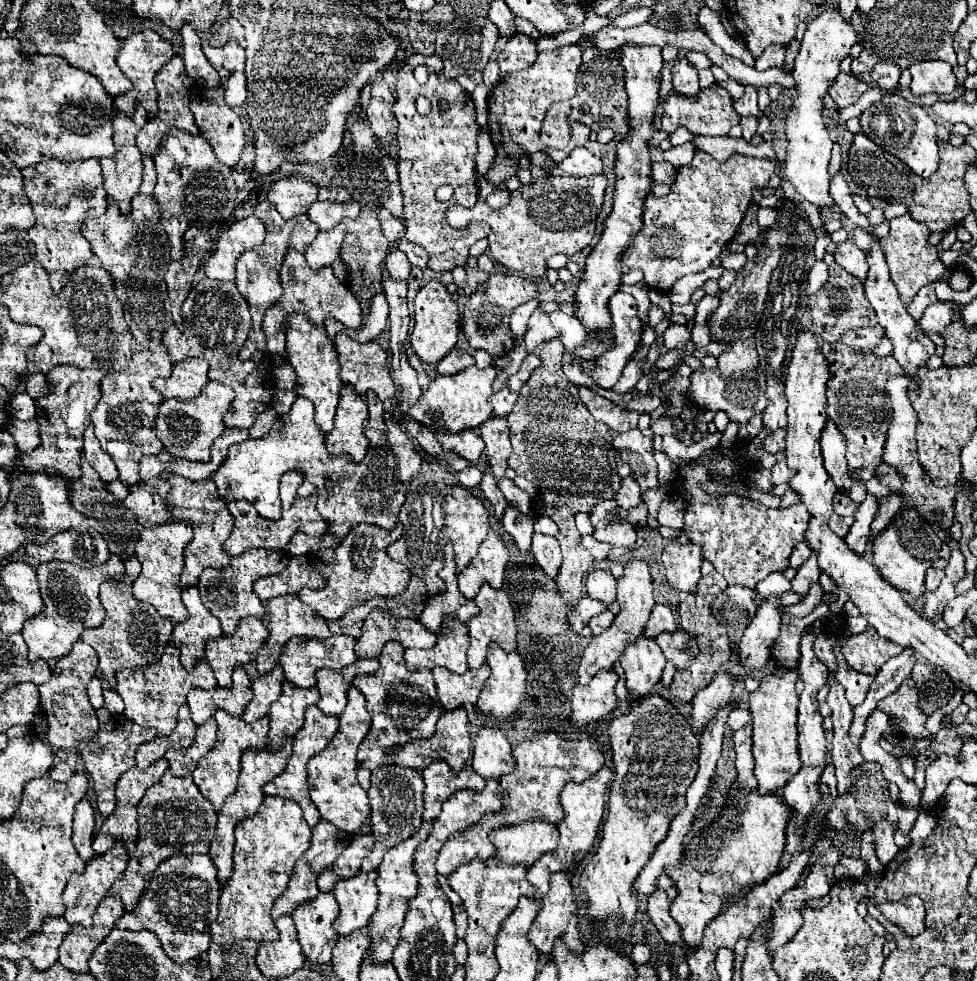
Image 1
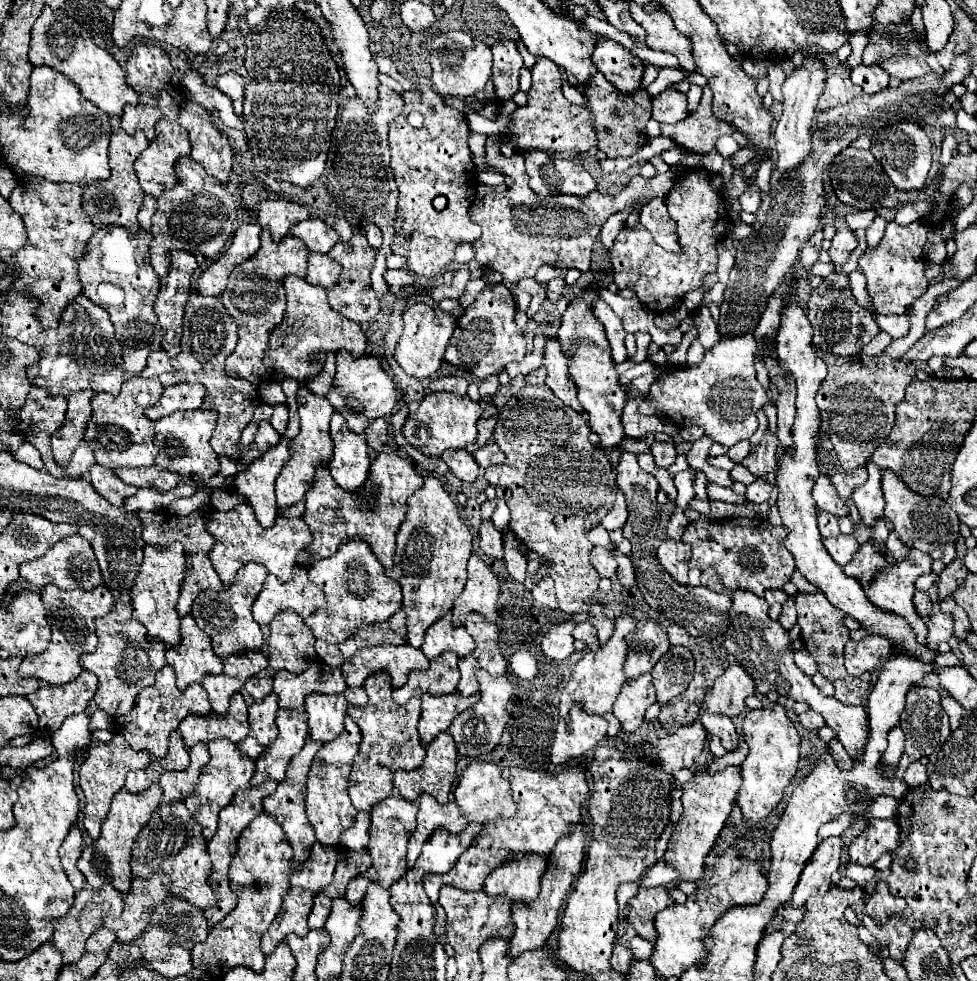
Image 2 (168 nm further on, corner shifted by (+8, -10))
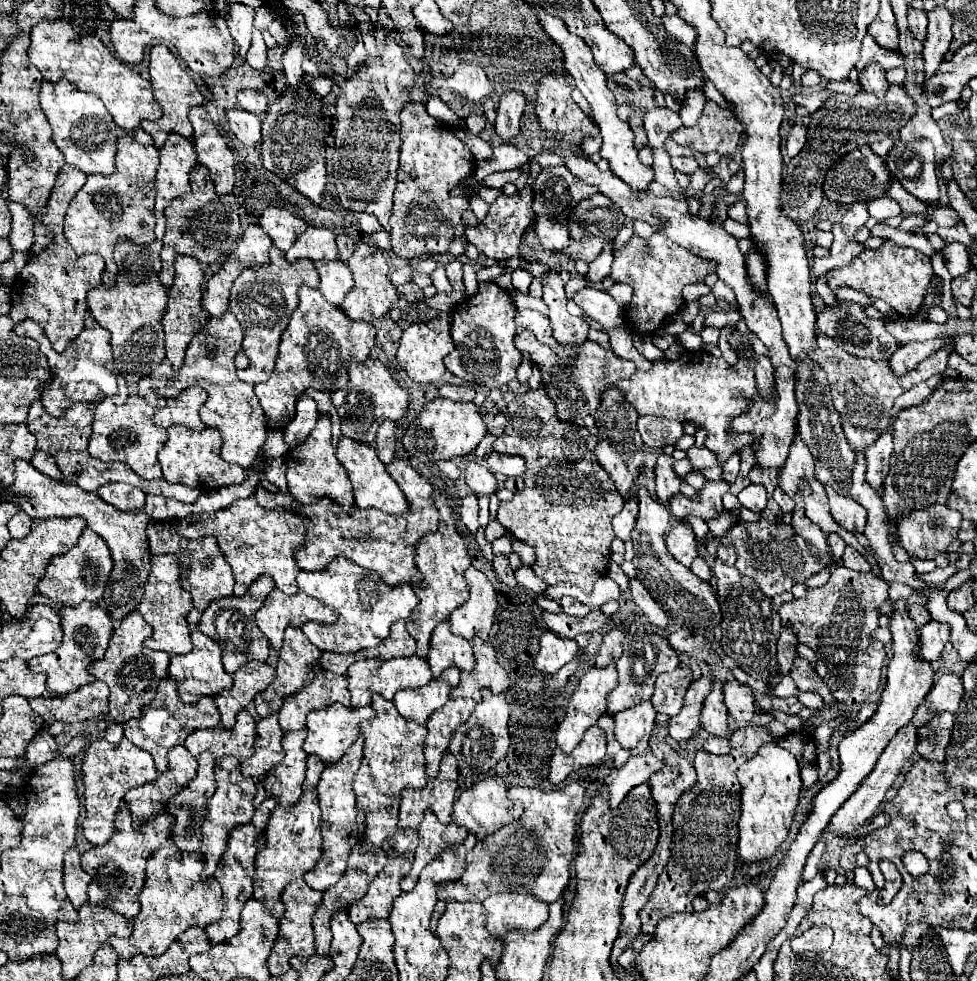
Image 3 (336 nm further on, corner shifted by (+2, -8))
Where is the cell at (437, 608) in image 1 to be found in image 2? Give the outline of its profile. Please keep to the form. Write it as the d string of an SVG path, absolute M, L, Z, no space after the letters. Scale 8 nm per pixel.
M448 611L444 617L432 623L432 627L428 627L420 649L424 651L424 655L428 655L428 659L434 659L442 651L454 651L464 657L474 651L474 639L466 633L464 627L452 625L452 615Z

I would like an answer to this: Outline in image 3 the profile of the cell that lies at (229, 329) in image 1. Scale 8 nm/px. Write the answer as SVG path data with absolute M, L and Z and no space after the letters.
M226 311L218 321L214 321L212 317L206 329L194 337L186 351L182 369L174 371L170 361L164 359L164 363L158 365L158 369L148 379L142 381L152 383L150 389L160 393L162 397L174 397L190 385L200 385L208 393L206 403L200 407L200 419L206 427L214 427L222 433L222 459L240 465L244 469L250 469L266 441L268 425L262 407L258 403L258 397L254 395L254 387L236 377L234 357L242 351L242 341L244 331L240 323L230 311Z

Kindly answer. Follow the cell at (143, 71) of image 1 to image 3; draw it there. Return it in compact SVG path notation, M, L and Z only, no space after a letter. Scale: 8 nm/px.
M156 45L150 53L150 83L152 83L152 89L154 89L154 97L156 101L160 103L164 115L160 121L142 121L142 129L154 139L154 147L162 147L166 137L170 133L178 133L182 137L192 137L194 131L192 131L192 125L188 121L188 111L190 107L196 107L196 105L204 105L204 95L198 91L194 79L186 73L186 69L180 65L180 61L176 59L176 55L166 47L166 45Z

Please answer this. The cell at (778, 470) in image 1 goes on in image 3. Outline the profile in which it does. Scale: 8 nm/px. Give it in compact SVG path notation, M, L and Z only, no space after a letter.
M748 485L746 489L742 489L738 493L738 501L740 501L742 507L760 513L760 511L764 511L766 501L768 501L766 499L766 489L762 489L760 485Z

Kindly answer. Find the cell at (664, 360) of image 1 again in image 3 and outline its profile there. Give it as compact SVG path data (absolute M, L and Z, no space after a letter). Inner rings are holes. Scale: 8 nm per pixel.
M528 329L520 331L514 337L514 345L518 351L528 353L530 359L538 365L542 379L548 387L548 397L556 405L556 419L578 425L578 427L592 427L594 425L594 415L598 411L602 393L606 389L610 389L614 385L614 381L630 377L630 373L634 373L634 367L636 367L632 361L624 361L624 359L616 357L612 351L600 347L594 341L586 341L580 347L570 349L570 351L562 345L552 349L548 345L542 345L536 339L536 335ZM576 351L578 351L578 357L572 357Z

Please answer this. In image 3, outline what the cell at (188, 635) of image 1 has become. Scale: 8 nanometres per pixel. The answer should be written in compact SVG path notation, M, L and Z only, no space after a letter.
M198 629L192 631L192 645L194 645L194 649L190 653L186 653L182 657L172 657L170 667L168 667L168 677L176 681L178 695L182 699L182 703L186 703L186 705L196 705L200 697L204 697L204 695L214 697L220 691L230 689L230 685L232 685L232 677L222 667L218 645L214 641L210 641L210 637L206 637Z

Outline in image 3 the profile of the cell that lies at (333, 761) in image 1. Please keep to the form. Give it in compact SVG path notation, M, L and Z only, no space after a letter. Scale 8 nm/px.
M360 737L334 769L324 769L322 779L318 783L318 799L322 809L322 835L324 835L324 849L320 861L310 869L302 879L316 891L326 891L330 885L334 885L342 873L346 871L346 861L350 855L350 849L358 843L358 829L356 829L356 795L352 789L352 781L356 771L360 769L362 761L362 745L364 739Z

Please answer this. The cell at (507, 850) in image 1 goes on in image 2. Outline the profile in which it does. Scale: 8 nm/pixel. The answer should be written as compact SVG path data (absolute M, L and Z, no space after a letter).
M522 853L516 859L500 863L484 883L488 895L506 895L514 901L532 901L540 891L540 879L546 871L546 857L540 853Z

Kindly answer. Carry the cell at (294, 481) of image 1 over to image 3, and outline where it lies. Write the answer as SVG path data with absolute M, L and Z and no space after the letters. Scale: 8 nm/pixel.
M322 415L320 421L316 423L314 431L308 435L308 439L304 443L300 443L294 449L288 449L286 453L286 463L288 463L288 491L290 495L298 501L298 503L316 503L322 497L330 497L332 501L336 501L346 513L350 513L354 509L354 493L352 493L352 485L350 479L346 477L346 471L342 469L340 461L334 455L334 447L332 447L332 429L330 429L330 417Z

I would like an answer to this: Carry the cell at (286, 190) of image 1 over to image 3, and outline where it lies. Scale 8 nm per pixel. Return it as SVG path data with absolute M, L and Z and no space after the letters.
M268 207L260 217L260 227L264 229L264 233L270 235L272 243L278 249L288 251L296 243L296 239L306 231L308 225L302 219L294 217L288 209Z

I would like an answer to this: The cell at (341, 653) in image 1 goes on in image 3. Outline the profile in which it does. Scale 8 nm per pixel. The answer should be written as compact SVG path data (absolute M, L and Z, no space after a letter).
M322 671L310 685L306 685L306 689L302 689L302 693L296 693L290 701L284 701L278 713L280 729L284 733L304 729L304 721L310 711L324 709L334 703L350 707L350 693L346 685L346 675Z

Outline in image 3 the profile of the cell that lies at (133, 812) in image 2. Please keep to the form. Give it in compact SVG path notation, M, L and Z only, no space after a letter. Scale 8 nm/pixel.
M122 803L116 817L118 833L114 833L106 845L92 847L82 853L82 869L92 877L88 887L88 903L108 907L126 919L134 919L134 915L140 913L140 889L146 879L146 859L172 835L172 823L174 817L164 811L162 817L150 821L146 829L134 829L130 811L126 809L126 803Z

